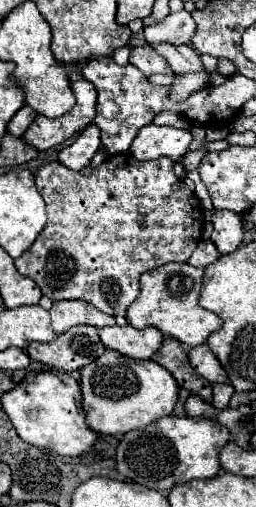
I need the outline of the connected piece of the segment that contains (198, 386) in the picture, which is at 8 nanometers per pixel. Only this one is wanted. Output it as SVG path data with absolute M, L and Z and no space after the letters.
M166 338L160 350L152 356L152 360L164 366L182 388L190 390L192 394L198 394L206 402L212 402L212 384L206 378L198 376L198 372L194 372L182 342L178 344L178 340L174 338Z

